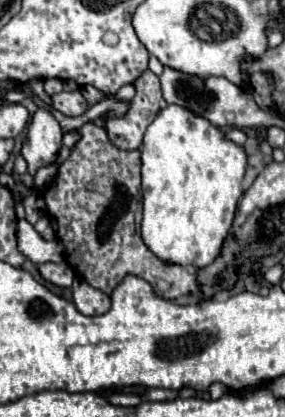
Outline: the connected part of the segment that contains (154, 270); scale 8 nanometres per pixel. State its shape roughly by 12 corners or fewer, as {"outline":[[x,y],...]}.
{"outline":[[78,129],[42,193],[66,263],[110,295],[132,273],[164,299],[194,267],[140,239],[140,151]]}

